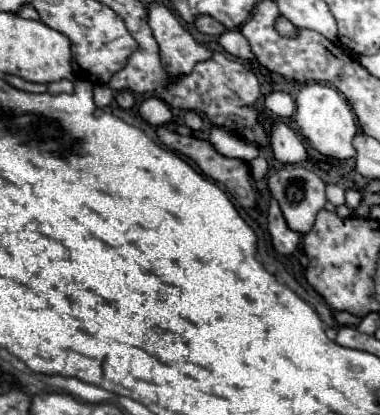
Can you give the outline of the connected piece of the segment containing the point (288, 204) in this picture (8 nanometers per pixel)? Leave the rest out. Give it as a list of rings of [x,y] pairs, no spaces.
[[[287,166],[283,170],[273,172],[267,178],[267,184],[269,184],[269,190],[271,190],[273,198],[279,202],[279,208],[283,210],[283,216],[287,218],[287,226],[291,226],[291,230],[295,230],[299,234],[307,234],[315,224],[317,212],[327,202],[325,182],[313,170],[307,170],[303,166]]]

